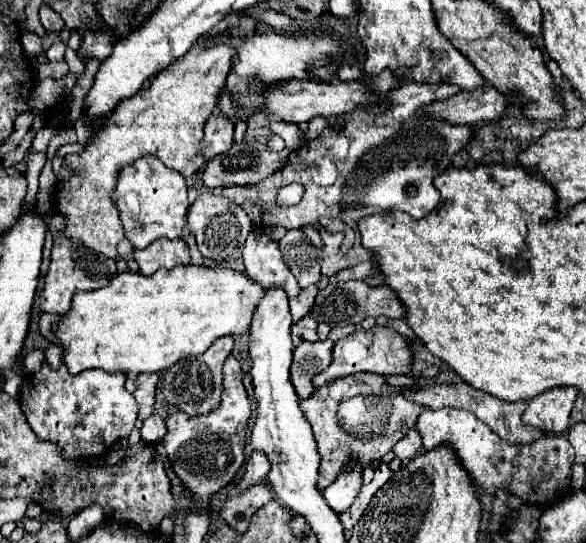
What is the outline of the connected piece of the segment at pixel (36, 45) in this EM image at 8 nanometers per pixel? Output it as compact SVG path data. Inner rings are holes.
M30 31L23 33L20 36L20 43L28 55L38 55L42 51L42 41L36 33L30 33Z

